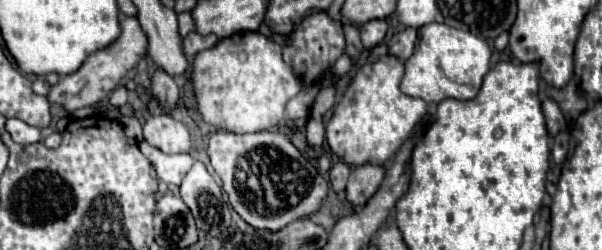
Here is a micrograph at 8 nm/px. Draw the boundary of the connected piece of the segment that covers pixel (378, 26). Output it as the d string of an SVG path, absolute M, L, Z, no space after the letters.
M369 20L365 24L361 24L361 40L363 40L363 46L365 48L373 48L377 46L379 42L383 42L385 38L385 32L387 32L389 24L385 20Z

